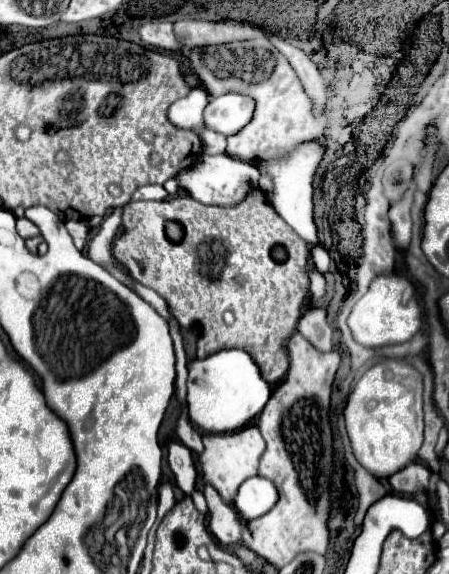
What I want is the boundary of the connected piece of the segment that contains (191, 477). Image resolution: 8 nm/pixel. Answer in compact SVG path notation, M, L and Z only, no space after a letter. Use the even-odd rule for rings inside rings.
M171 442L167 462L169 462L171 472L175 474L175 482L181 488L181 492L185 496L191 496L197 484L197 468L193 462L191 450L181 442Z

